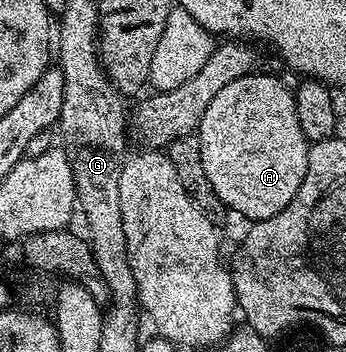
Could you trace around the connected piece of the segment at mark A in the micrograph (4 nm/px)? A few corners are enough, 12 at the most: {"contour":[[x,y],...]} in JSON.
{"contour":[[222,88],[198,128],[206,181],[248,221],[290,205],[310,146],[293,88]]}

